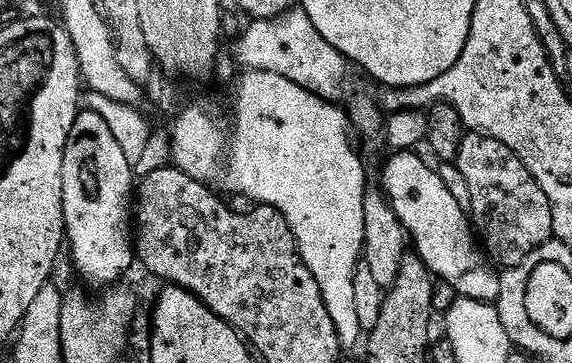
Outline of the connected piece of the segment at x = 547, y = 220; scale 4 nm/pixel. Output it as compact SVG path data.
M465 132L454 163L470 186L472 227L493 266L504 271L518 267L526 255L553 240L550 199L538 187L526 163L506 143L498 143L498 139L484 133Z

